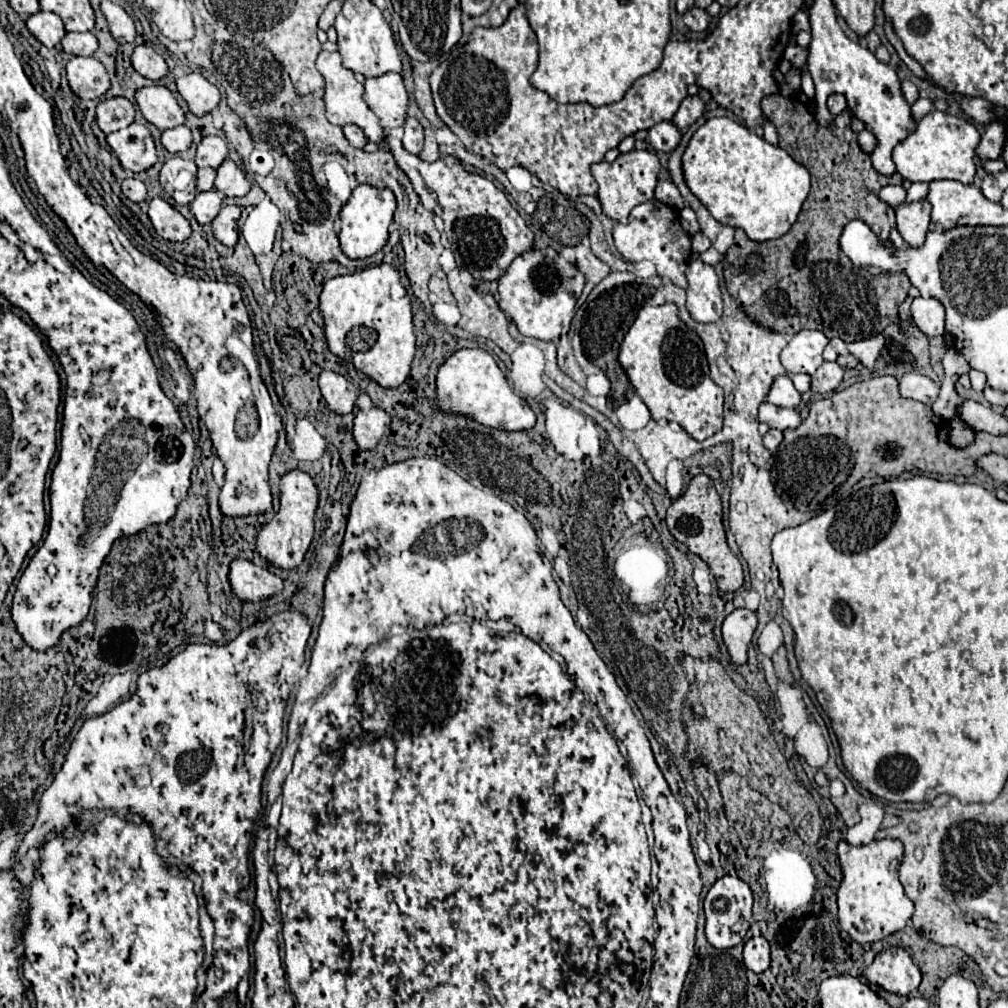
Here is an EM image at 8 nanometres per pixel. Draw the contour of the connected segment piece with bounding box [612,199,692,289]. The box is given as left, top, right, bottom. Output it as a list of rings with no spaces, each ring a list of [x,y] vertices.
[[[650,199],[646,203],[640,203],[630,213],[628,225],[616,223],[612,235],[614,235],[614,245],[616,245],[616,249],[618,249],[618,253],[622,255],[624,261],[628,261],[628,263],[652,261],[662,279],[668,279],[682,289],[688,287],[684,271],[686,271],[690,253],[692,253],[690,237],[682,229],[680,217],[672,207],[668,207],[666,203],[662,203],[658,199]]]

